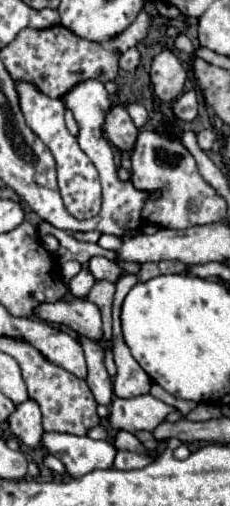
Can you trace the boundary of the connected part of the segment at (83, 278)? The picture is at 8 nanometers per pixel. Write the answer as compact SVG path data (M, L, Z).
M81 269L69 283L69 291L75 297L87 297L87 293L91 291L91 287L95 285L95 277L89 269Z

